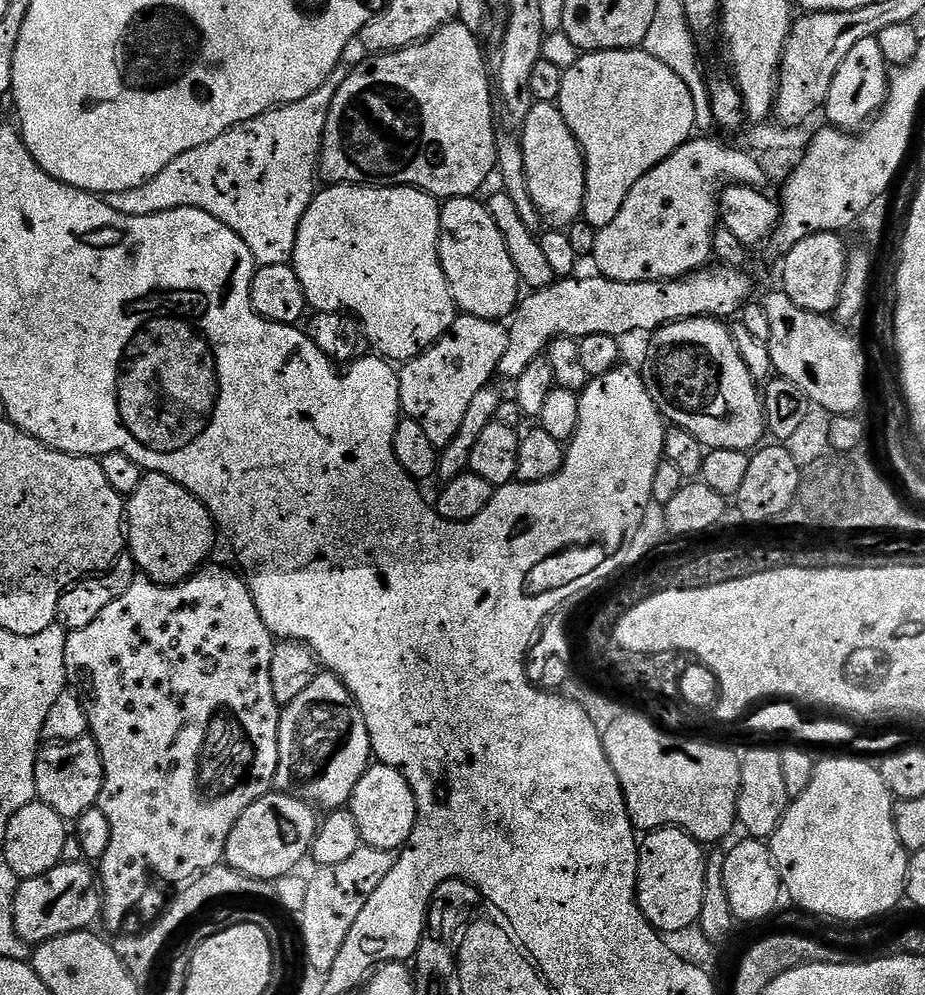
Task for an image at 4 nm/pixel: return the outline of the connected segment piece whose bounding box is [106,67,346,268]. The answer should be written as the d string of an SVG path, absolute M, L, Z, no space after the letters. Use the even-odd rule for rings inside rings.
M334 69L330 78L314 94L306 94L298 102L281 104L263 112L258 118L250 118L241 124L235 124L228 132L224 132L214 142L206 142L206 146L198 146L194 150L186 150L186 154L178 154L178 158L168 161L166 170L154 174L150 182L138 186L134 190L109 192L106 199L110 210L118 210L118 214L127 216L149 216L175 208L197 208L204 210L218 222L230 226L246 246L250 246L250 254L261 268L278 266L291 261L294 242L298 234L298 226L310 206L312 197L318 191L318 165L320 163L320 143L324 141L324 127L330 106L334 102L334 94L338 86L342 86L345 69Z

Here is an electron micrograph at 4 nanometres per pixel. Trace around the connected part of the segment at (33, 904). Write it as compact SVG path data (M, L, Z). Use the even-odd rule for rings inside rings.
M61 862L46 874L20 880L12 899L12 922L20 940L39 946L67 932L83 932L93 927L102 912L102 893L97 877L84 862Z

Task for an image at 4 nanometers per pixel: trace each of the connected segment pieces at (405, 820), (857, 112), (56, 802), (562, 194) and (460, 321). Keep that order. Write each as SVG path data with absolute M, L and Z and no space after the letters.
M376 762L362 774L354 786L350 811L358 824L360 839L365 845L382 851L399 850L408 843L416 825L416 799L402 774L390 766Z
M875 36L866 38L846 54L846 62L838 66L838 74L830 82L830 94L826 105L827 123L841 130L860 130L884 107L888 96L890 66L882 58L882 46Z
M88 734L73 740L45 743L36 753L34 778L39 803L53 808L65 821L75 821L86 810L97 807L100 798L104 767L98 746Z
M534 102L520 131L527 186L534 204L539 208L545 227L552 230L570 227L568 225L574 219L578 220L583 215L587 168L583 149L566 126L556 104Z
M460 314L437 344L399 369L401 413L418 422L438 450L454 442L470 402L493 383L492 376L494 380L502 354L506 354L507 341L508 329L501 321Z

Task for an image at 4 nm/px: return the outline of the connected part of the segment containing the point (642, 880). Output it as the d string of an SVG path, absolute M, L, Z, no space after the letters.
M658 828L643 837L636 875L636 900L657 932L684 932L699 921L707 869L706 852L700 841L680 828Z

